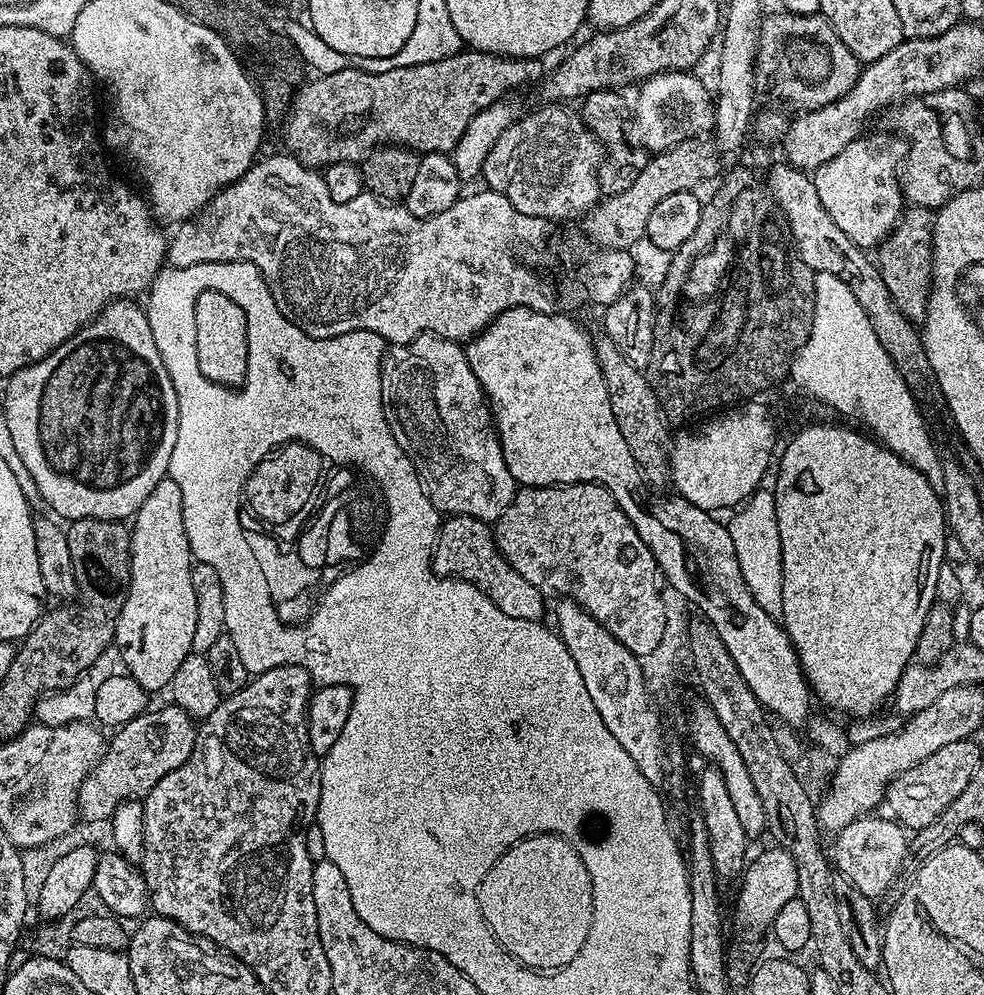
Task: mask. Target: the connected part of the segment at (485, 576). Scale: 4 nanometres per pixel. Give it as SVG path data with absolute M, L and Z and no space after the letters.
M448 516L439 525L438 531L434 536L434 547L430 552L430 563L432 571L437 576L446 576L458 580L468 580L490 602L502 610L502 614L510 614L510 618L522 618L523 620L543 621L544 604L546 598L496 548L494 532L485 521L469 516Z

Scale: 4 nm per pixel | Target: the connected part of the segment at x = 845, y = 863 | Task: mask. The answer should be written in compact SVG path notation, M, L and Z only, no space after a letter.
M863 815L850 822L848 826L835 833L834 836L834 840L836 840L836 860L834 856L834 864L838 872L838 867L840 867L839 875L858 890L862 890L862 894L873 898L879 898L899 876L902 876L904 859L908 857L908 842L910 839L909 833L895 819L887 818L888 820L883 820L878 815Z

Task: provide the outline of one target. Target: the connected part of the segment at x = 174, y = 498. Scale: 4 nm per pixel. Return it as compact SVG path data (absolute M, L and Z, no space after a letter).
M160 480L142 502L130 524L130 575L128 590L124 594L122 610L115 616L115 639L118 650L125 658L127 675L143 686L144 691L155 694L159 688L167 689L174 678L176 665L182 662L186 650L192 646L192 624L198 622L198 602L194 598L192 566L194 557L182 522L182 496L175 480Z

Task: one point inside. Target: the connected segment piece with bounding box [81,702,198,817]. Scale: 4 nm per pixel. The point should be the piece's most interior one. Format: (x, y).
(145, 749)

